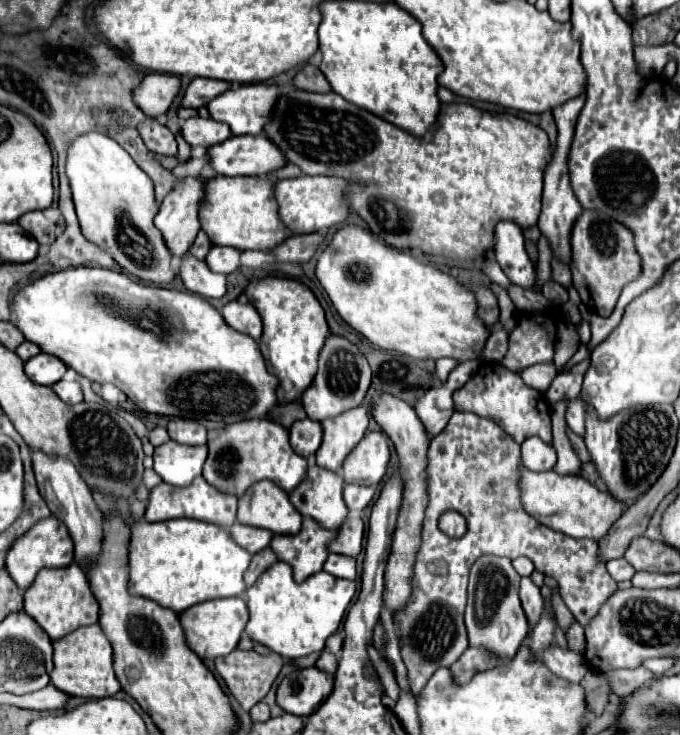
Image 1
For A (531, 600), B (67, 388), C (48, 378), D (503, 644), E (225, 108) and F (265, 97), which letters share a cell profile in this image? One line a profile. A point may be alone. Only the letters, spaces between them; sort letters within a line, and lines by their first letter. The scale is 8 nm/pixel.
A
B
C
D
E F

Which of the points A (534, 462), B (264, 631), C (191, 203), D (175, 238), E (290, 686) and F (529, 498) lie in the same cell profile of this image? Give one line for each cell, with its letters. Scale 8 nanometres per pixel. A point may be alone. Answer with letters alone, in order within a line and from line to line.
A
B
C D
E
F

